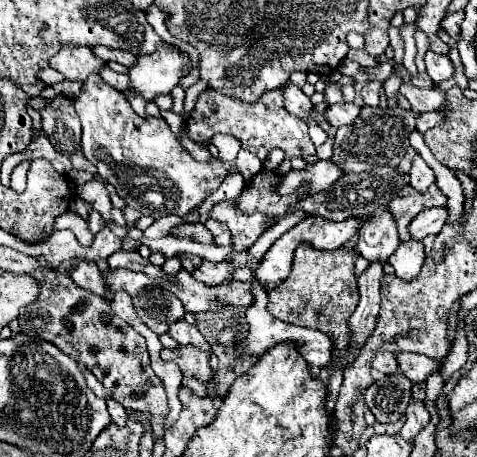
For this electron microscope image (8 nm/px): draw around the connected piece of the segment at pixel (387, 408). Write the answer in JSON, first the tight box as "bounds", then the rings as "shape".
{"bounds":[365,374,411,422],"shape":[[[385,374],[365,390],[365,404],[377,422],[397,422],[411,402],[411,380],[403,374]]]}

